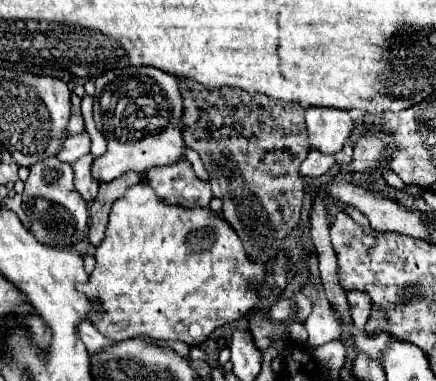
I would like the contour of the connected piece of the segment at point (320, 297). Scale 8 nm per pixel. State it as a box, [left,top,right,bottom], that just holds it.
[305,277,341,347]

